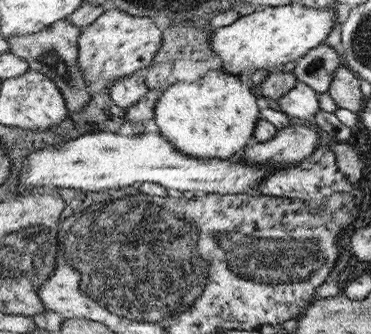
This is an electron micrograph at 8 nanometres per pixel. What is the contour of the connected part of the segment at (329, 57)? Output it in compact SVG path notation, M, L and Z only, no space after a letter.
M324 42L298 59L292 71L299 81L311 86L316 92L326 93L341 64L344 64L341 50Z

